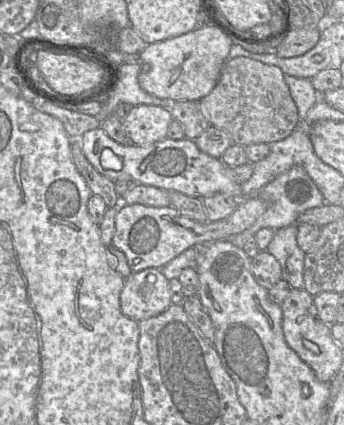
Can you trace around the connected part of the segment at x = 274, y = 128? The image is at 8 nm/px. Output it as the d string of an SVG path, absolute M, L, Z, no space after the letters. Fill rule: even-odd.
M243 56L227 59L216 86L199 103L209 124L227 132L233 144L243 147L280 141L299 122L282 70Z

